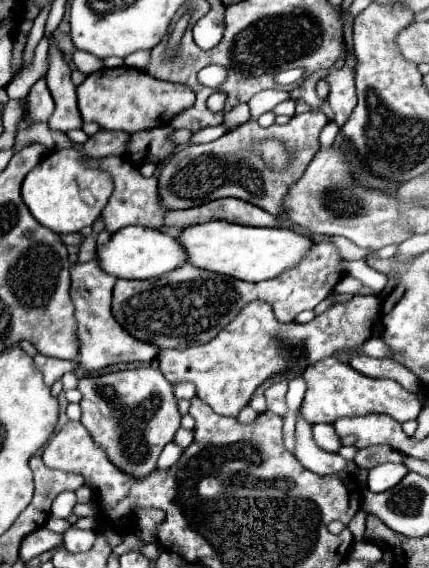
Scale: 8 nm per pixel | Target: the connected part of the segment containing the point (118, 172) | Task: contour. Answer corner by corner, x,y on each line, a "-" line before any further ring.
74,143
74,149
80,153
80,159
88,165
88,167
98,167
102,171
106,171
112,181
114,181
113,193
102,211
102,221
104,221
104,231
108,231
110,235
114,235
118,229
128,227
128,225
144,225
144,227
156,227
160,229
164,225
164,217
168,213
166,207
160,205
160,195
158,195
158,177
142,177
138,173
138,169
134,169
126,159
116,157
116,155
108,155
102,159
92,159
84,153
84,147
80,143

